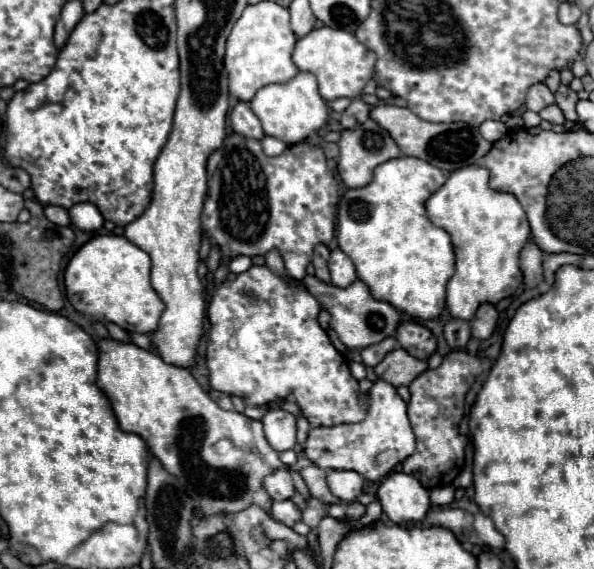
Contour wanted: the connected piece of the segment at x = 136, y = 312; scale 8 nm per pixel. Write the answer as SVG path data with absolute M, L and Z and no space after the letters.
M96 235L86 245L78 249L78 253L70 259L66 273L64 273L66 297L78 313L90 315L100 323L116 323L128 333L154 333L158 329L158 321L164 313L164 301L150 285L150 257L140 247L130 243L126 237L118 235Z

